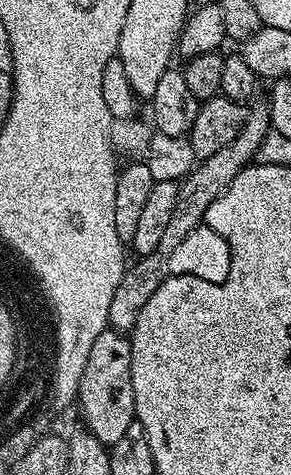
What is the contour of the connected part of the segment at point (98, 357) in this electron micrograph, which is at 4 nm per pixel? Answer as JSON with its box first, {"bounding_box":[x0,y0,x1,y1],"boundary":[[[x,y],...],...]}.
{"bounding_box":[77,329,135,445],"boundary":[[[106,329],[91,345],[85,372],[77,390],[84,426],[97,440],[112,445],[135,422],[135,389],[131,385],[131,345],[122,332]]]}

